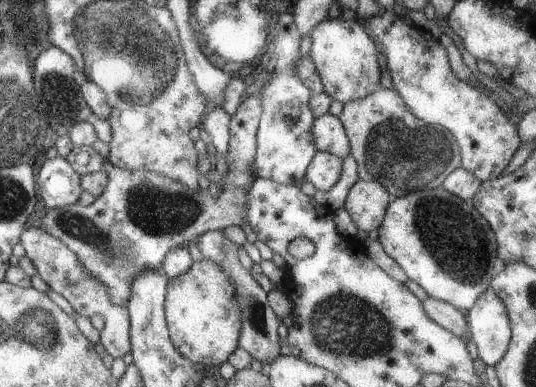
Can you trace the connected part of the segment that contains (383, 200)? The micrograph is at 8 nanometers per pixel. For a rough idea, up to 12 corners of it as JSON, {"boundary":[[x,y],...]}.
{"boundary":[[359,179],[344,209],[358,230],[378,229],[393,196]]}

